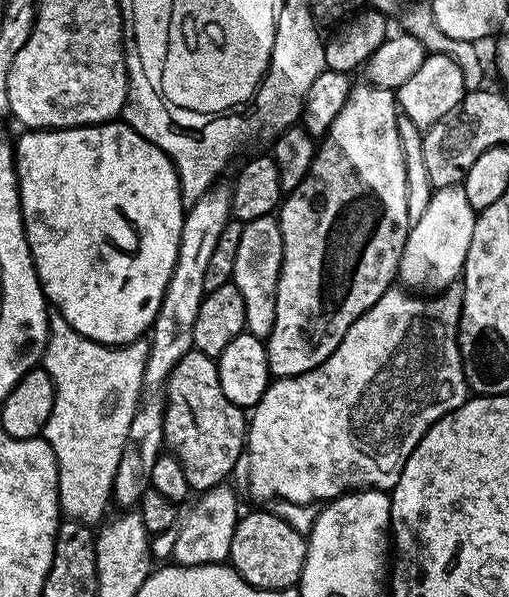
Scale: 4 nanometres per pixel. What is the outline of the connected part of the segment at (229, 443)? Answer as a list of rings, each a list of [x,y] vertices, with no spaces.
[[[189,350],[171,372],[165,396],[165,446],[181,462],[190,491],[204,492],[222,485],[246,453],[247,414],[223,396],[216,361]]]

